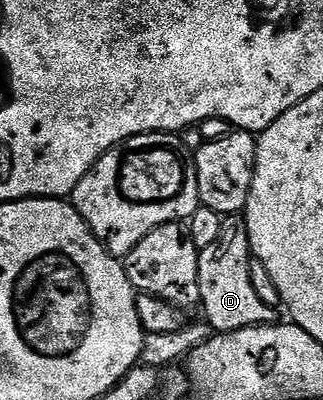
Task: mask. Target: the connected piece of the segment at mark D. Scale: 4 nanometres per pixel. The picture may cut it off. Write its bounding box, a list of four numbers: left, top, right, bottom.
[197,214,276,333]

